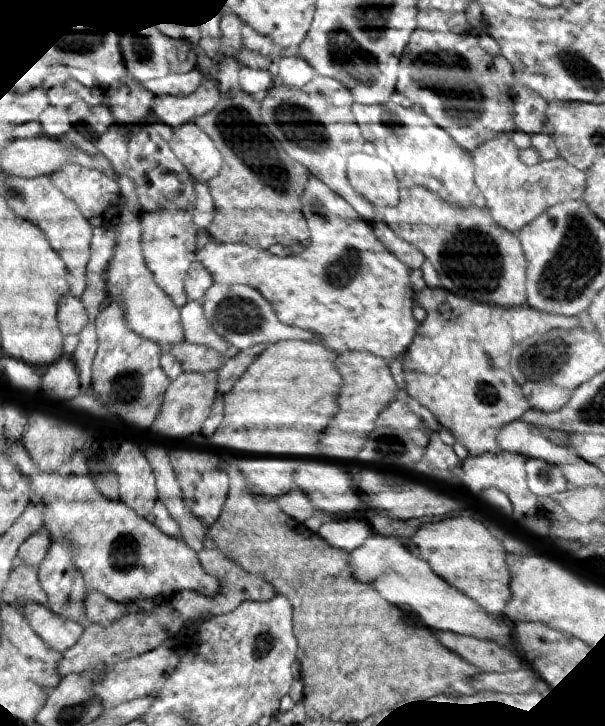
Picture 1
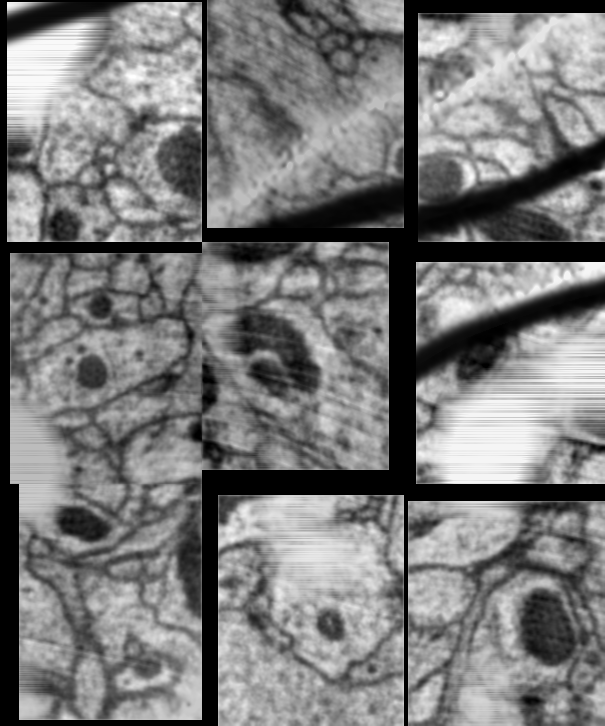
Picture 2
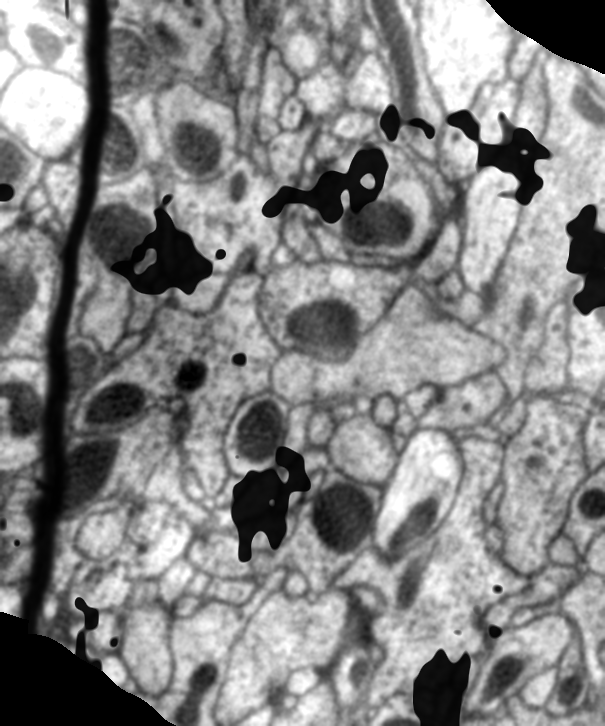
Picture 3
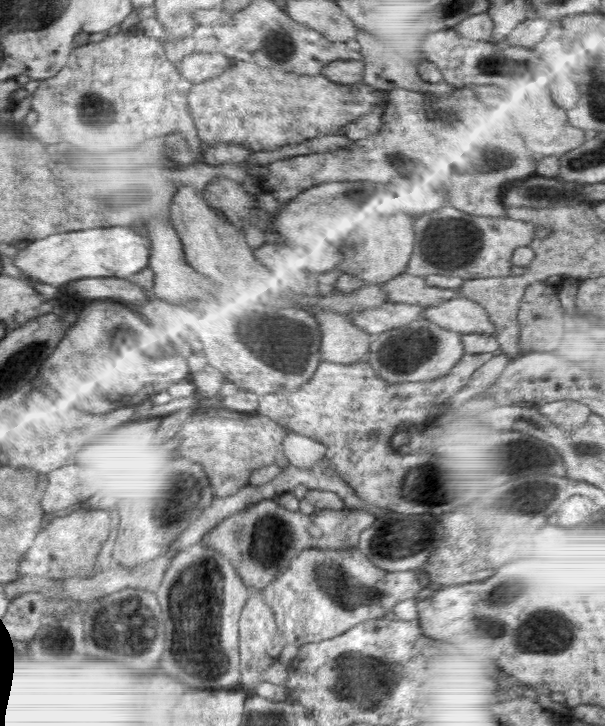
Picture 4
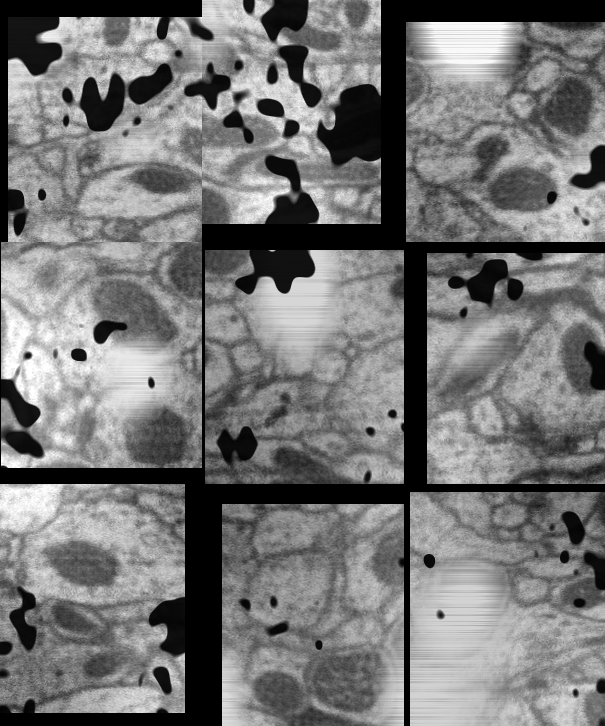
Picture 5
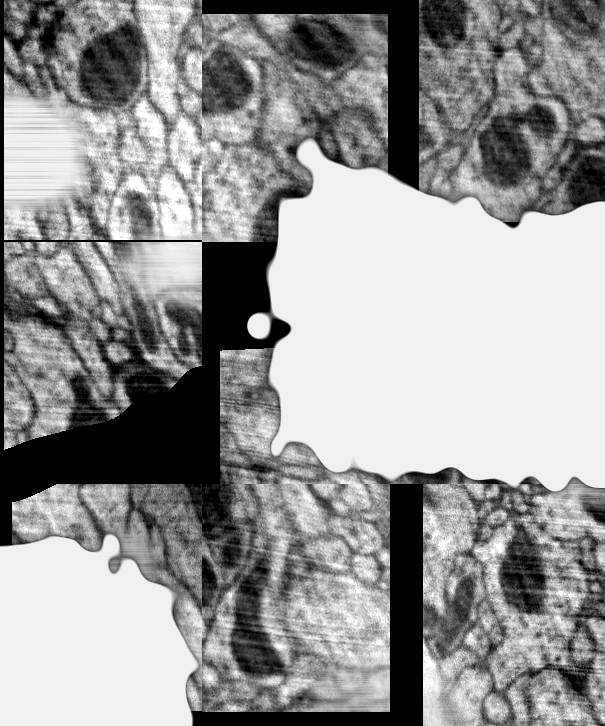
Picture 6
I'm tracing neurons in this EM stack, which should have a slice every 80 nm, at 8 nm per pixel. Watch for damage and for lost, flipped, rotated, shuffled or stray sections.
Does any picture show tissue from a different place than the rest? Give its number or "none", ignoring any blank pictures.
none

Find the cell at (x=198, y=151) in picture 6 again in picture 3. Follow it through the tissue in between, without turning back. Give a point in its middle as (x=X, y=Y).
(x=314, y=460)

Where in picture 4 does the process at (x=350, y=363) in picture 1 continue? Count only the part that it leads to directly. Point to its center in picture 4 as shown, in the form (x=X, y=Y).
(x=263, y=348)

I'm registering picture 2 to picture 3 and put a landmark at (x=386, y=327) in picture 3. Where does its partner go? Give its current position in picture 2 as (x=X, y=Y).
(x=257, y=66)

